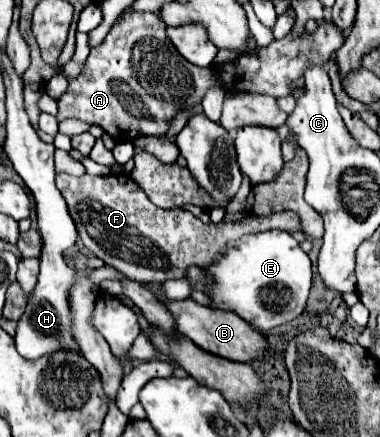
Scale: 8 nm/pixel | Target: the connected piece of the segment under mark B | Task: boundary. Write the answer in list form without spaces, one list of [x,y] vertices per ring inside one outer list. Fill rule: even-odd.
[[[148,283],[148,289],[158,297],[160,303],[166,305],[166,309],[172,313],[178,331],[192,339],[198,347],[202,347],[204,351],[210,351],[218,357],[230,359],[230,361],[252,361],[252,359],[260,359],[262,353],[266,353],[268,345],[266,339],[262,335],[258,335],[246,321],[242,321],[236,313],[228,313],[222,309],[210,309],[210,307],[202,307],[198,305],[194,299],[182,299],[182,301],[172,301],[168,297],[164,297],[164,291],[160,289],[158,283]]]

